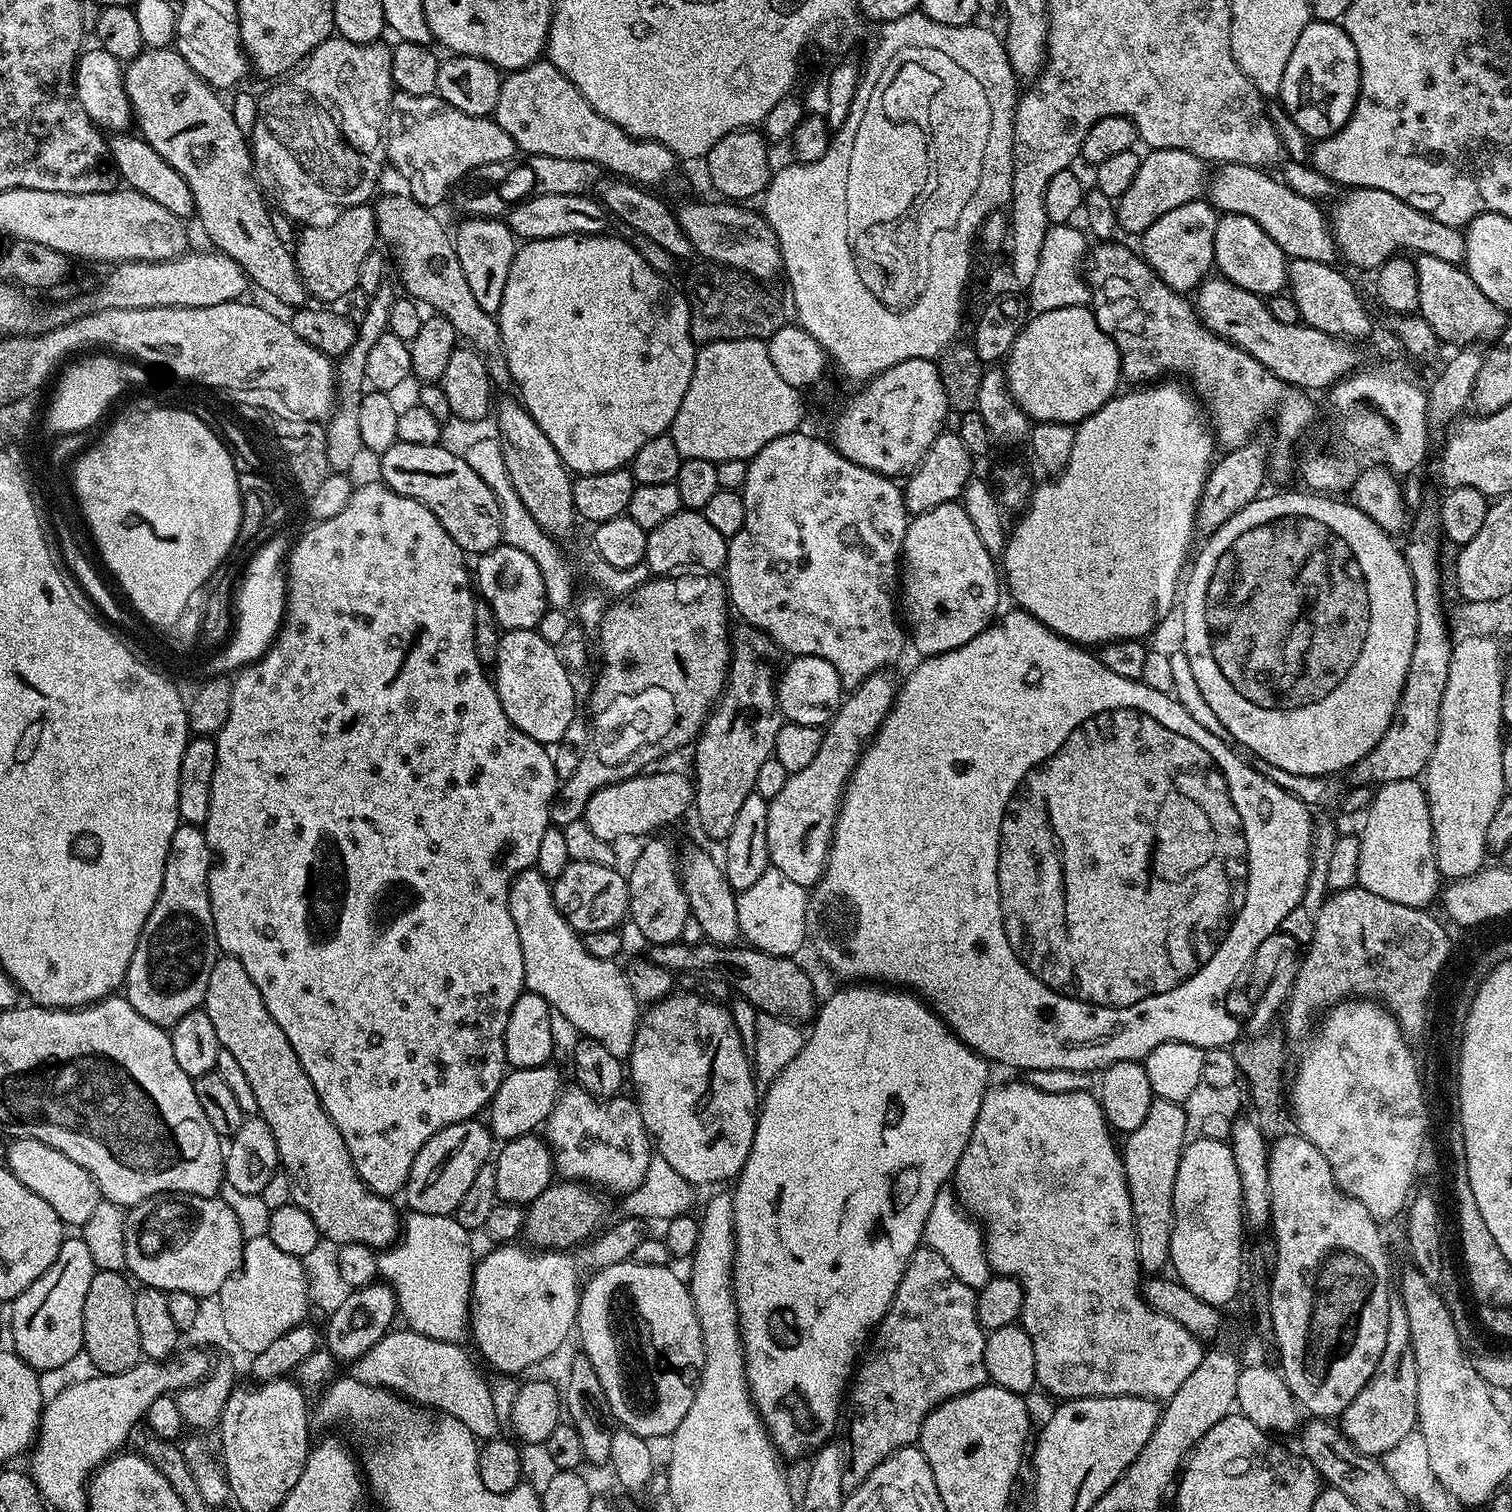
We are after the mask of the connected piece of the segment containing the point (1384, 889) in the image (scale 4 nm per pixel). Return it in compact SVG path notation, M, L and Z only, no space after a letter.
M1419 779L1379 785L1366 809L1364 829L1359 834L1359 887L1411 908L1426 908L1442 886L1442 877L1433 852L1433 826L1429 802Z

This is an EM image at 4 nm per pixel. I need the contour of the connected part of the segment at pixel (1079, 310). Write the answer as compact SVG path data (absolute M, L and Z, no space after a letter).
M1085 305L1064 306L1058 310L1047 310L1046 313L1035 314L1021 328L1018 338L1014 342L1014 346L1008 351L1006 357L1006 375L1008 378L1008 389L1010 394L1018 402L1020 409L1026 413L1029 421L1032 422L1058 422L1059 424L1079 425L1080 421L1085 420L1087 416L1093 416L1107 400L1111 400L1117 395L1119 384L1122 384L1122 373L1120 371L1120 355L1114 346L1112 339L1102 330L1102 326L1098 326L1096 321L1096 313L1091 307Z

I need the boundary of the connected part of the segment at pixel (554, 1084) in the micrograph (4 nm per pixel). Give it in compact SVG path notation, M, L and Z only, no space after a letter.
M546 1063L533 1068L512 1068L505 1075L504 1081L492 1095L486 1109L488 1129L492 1131L493 1137L497 1141L507 1142L519 1136L535 1133L536 1127L539 1124L541 1127L547 1121L562 1091L560 1072L552 1067L551 1063Z

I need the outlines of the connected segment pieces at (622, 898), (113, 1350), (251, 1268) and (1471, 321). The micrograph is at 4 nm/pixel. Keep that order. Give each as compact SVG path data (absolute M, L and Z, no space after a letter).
M572 860L552 884L552 897L566 922L581 934L619 929L628 916L627 879L607 864Z
M96 1271L94 1278L90 1278L89 1288L86 1289L86 1306L82 1306L83 1351L86 1356L88 1352L89 1362L96 1367L93 1369L105 1376L130 1370L142 1359L138 1342L138 1321L134 1318L136 1294L133 1285L128 1285L127 1279L129 1277L123 1271Z
M266 1234L249 1237L244 1244L243 1262L239 1272L235 1272L220 1287L219 1295L226 1318L227 1331L236 1342L241 1353L253 1356L266 1350L275 1339L288 1333L294 1326L303 1323L307 1310L310 1310L308 1290L305 1287L304 1267L301 1261L274 1246Z
M1417 255L1414 263L1418 276L1418 315L1440 341L1445 345L1456 344L1452 346L1476 346L1481 343L1479 340L1492 342L1499 336L1506 325L1506 314L1474 286L1474 278L1460 264L1425 255Z

